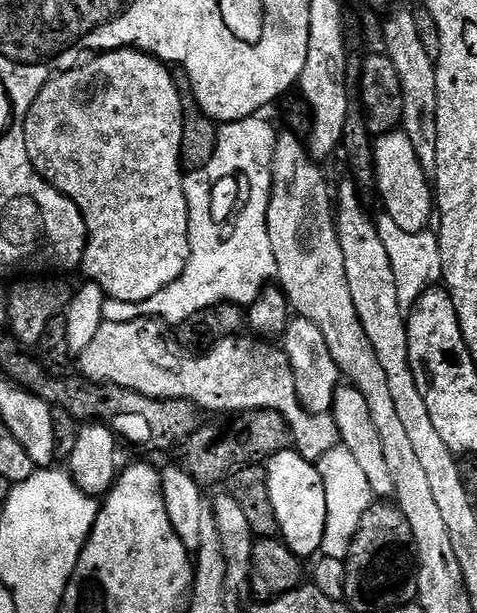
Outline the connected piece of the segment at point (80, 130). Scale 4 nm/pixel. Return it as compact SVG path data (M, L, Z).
M107 50L95 58L98 59L91 66L82 66L79 70L67 68L46 81L36 100L32 100L32 108L28 108L26 117L21 119L24 144L28 148L28 160L32 168L36 168L36 172L45 182L52 184L52 188L68 196L68 200L72 200L72 204L76 204L80 212L86 235L86 251L82 257L81 273L86 273L85 277L95 282L106 293L107 299L124 302L146 301L176 281L189 264L188 203L182 187L184 167L181 163L184 98L178 92L175 75L170 75L171 67L148 54L143 54L140 50Z

